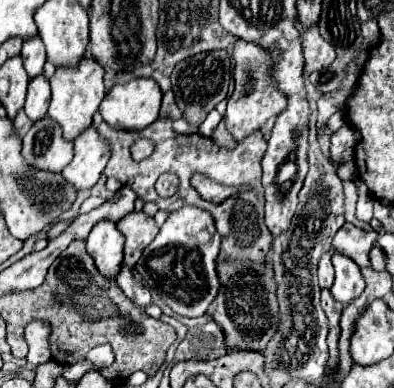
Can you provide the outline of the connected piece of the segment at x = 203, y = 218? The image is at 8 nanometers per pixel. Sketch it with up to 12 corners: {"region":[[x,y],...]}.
{"region":[[182,206],[136,270],[176,314],[216,298],[220,234],[208,210]]}

